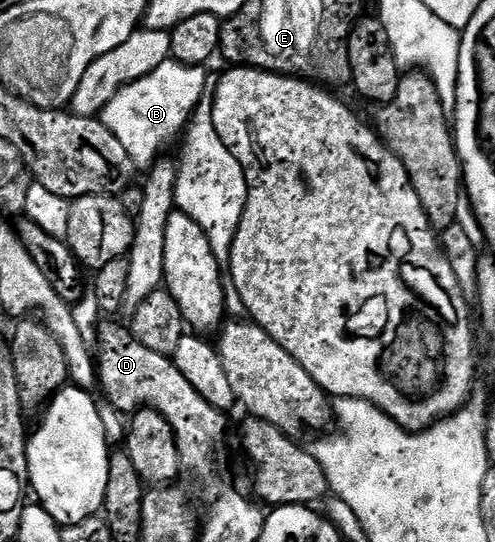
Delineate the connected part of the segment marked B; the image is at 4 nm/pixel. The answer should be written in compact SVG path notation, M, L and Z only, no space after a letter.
M168 60L151 75L123 87L105 104L105 109L99 115L106 127L123 143L127 155L131 155L134 166L138 170L152 169L154 161L158 160L161 148L172 137L180 138L188 126L197 105L207 95L205 84L209 77L206 70L199 65L181 65L178 61Z

